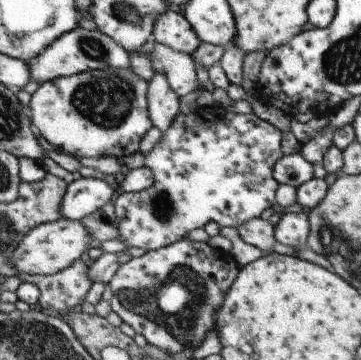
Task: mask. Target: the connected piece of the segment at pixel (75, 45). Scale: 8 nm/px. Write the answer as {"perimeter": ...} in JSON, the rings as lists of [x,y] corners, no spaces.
{"perimeter":[[[77,28],[77,30],[65,34],[28,64],[31,66],[31,72],[33,72],[32,80],[41,85],[57,78],[71,77],[83,72],[91,72],[91,70],[107,70],[107,68],[131,70],[129,54],[123,46],[117,44],[117,40],[97,29],[87,30],[87,28]]]}

